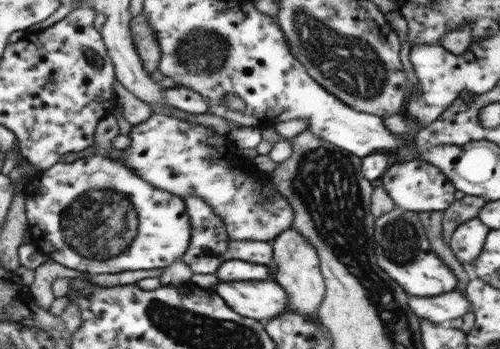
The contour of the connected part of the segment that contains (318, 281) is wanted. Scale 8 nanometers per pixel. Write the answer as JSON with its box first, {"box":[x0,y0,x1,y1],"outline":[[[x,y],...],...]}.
{"box":[268,226,326,320],"outline":[[[293,226],[283,230],[271,243],[273,261],[268,264],[269,277],[287,292],[286,310],[305,316],[309,320],[313,316],[318,316],[326,288],[313,244],[309,244],[309,240],[305,240]]]}

